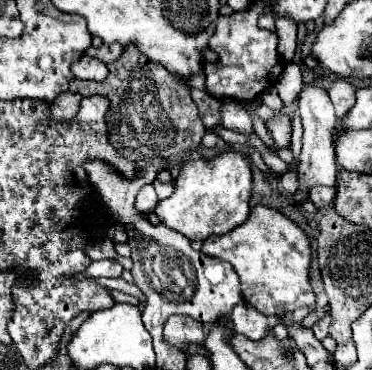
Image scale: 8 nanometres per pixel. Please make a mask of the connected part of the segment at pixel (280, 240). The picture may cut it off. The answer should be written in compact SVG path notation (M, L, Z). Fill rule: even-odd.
M256 205L250 217L224 235L212 235L204 241L204 253L228 261L242 285L242 297L264 315L280 315L298 307L316 307L316 295L310 283L312 245L308 235L276 209Z

